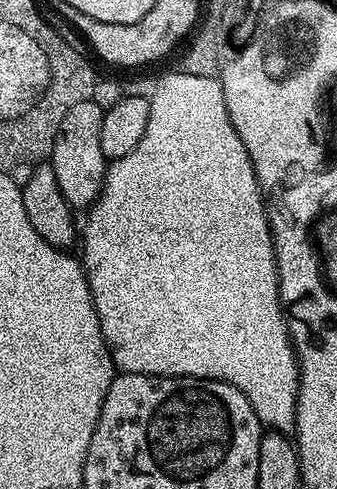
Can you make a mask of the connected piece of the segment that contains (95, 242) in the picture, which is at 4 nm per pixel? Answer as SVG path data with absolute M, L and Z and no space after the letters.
M183 71L168 73L156 86L153 87L152 93L148 97L150 103L150 120L146 122L146 131L142 134L142 140L130 155L122 155L117 161L111 162L104 171L104 186L98 195L98 199L87 210L88 222L82 225L82 245L84 241L84 253L82 252L82 264L84 273L88 277L88 286L90 295L94 299L94 307L98 311L98 319L102 327L102 335L108 344L108 350L112 353L112 361L120 373L145 373L151 377L197 377L198 379L214 379L215 381L225 381L238 391L246 395L250 407L254 407L254 415L258 415L261 426L269 430L285 435L291 434L296 428L296 400L298 399L298 387L300 386L300 364L296 361L296 351L292 347L292 340L288 334L288 325L284 322L284 306L280 304L280 288L278 287L278 271L276 270L276 248L272 242L272 228L268 225L268 210L264 200L264 194L260 191L260 184L256 178L256 172L252 166L250 155L238 139L238 131L230 123L228 114L228 102L224 95L224 89L220 86L219 80L215 77L203 77L202 75L190 75Z

